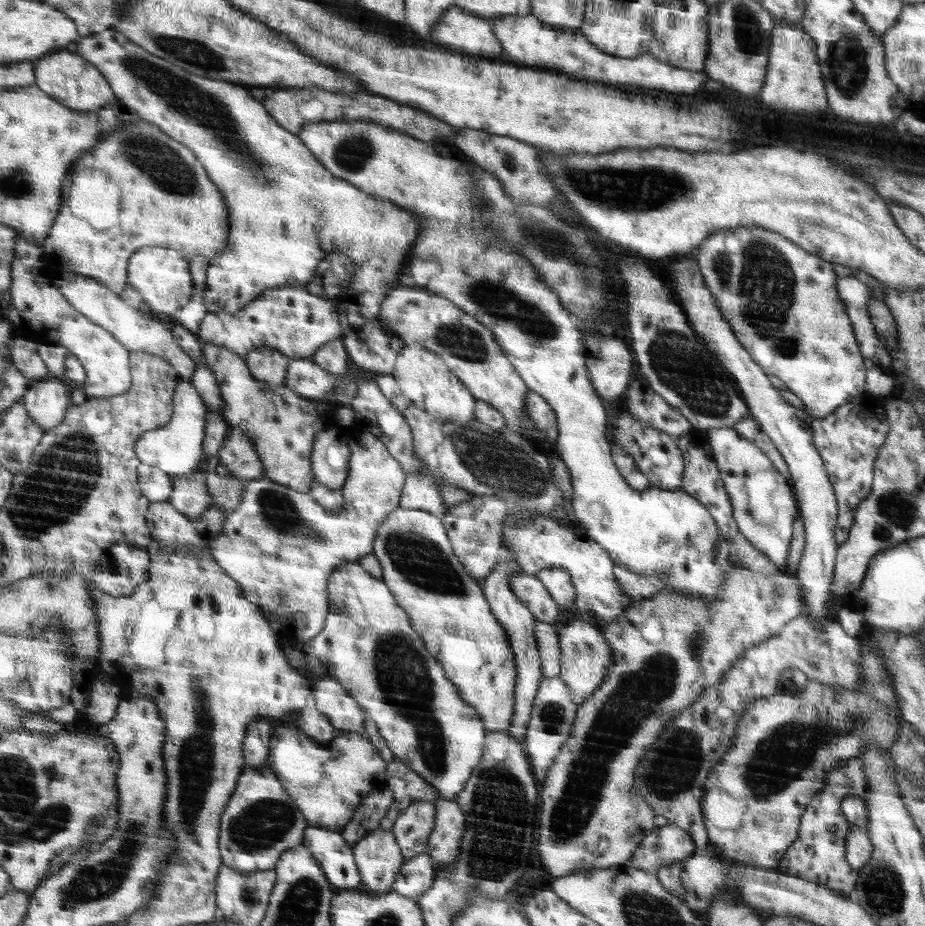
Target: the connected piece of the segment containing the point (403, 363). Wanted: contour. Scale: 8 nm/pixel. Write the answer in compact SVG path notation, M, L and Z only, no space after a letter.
M420 343L405 345L398 353L394 370L391 372L400 391L422 409L433 416L442 418L445 422L457 423L474 420L475 404L478 399L468 390L468 387L453 373L448 370L446 363L440 355Z

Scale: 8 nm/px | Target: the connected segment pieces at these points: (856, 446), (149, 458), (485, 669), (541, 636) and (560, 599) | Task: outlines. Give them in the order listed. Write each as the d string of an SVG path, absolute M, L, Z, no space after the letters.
M869 392L844 404L834 414L825 418L813 418L811 431L814 446L827 467L835 496L838 498L839 518L835 528L835 539L844 544L850 535L859 504L874 490L874 470L878 462L879 449L886 443L890 422L887 420L883 401Z
M183 381L175 394L174 420L172 420L171 424L168 424L166 427L148 432L143 436L143 438L139 441L139 444L136 446L139 458L143 463L161 468L168 472L168 474L176 477L198 475L199 472L206 472L206 468L210 468L210 473L212 473L216 460L211 461L211 458L209 458L211 455L207 454L207 448L205 448L208 436L207 417L209 414L208 405L206 405L206 400L204 400L202 393L200 393L200 389L198 389L192 381Z
M398 507L379 527L373 555L382 567L382 580L390 587L400 604L411 617L411 624L423 637L432 656L443 665L448 680L459 688L464 702L476 708L488 731L504 731L514 716L516 659L508 643L504 627L498 623L484 596L482 583L464 568L451 546L447 527L435 513Z
M536 620L536 649L538 649L544 677L556 678L560 674L560 641L555 625Z
M554 567L544 569L543 571L534 574L543 581L548 592L551 593L556 603L563 608L571 606L576 601L576 588L572 583L572 576L564 569L564 567Z

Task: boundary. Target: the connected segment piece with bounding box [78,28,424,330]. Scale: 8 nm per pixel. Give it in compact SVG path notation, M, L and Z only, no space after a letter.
M118 28L107 30L100 34L94 34L86 40L80 42L80 55L84 56L86 60L90 60L92 64L95 64L99 70L107 77L108 82L111 83L116 96L120 100L124 100L130 108L134 108L140 114L141 119L154 122L154 124L160 126L161 130L164 130L166 134L170 134L172 138L187 144L197 156L204 163L204 166L208 169L212 181L216 181L216 185L220 186L222 192L224 192L224 198L228 201L228 207L231 212L231 224L230 224L230 238L226 242L226 248L220 252L220 256L211 262L210 270L208 272L208 284L206 284L206 305L210 313L217 313L220 311L228 311L230 313L236 313L240 311L240 308L244 307L252 300L258 298L258 295L264 291L272 290L280 286L294 286L306 288L306 283L312 278L312 270L316 268L316 264L320 263L320 246L322 246L322 256L330 255L331 252L340 250L342 254L350 256L354 263L354 278L352 278L350 296L352 298L346 304L346 317L350 326L355 330L357 327L372 322L378 317L380 308L384 303L384 300L388 296L388 292L399 286L398 276L406 270L406 264L410 260L412 255L412 248L416 244L416 234L420 234L423 219L419 220L415 216L414 211L410 209L404 209L400 205L396 205L394 201L384 198L376 197L376 195L368 195L367 192L356 187L355 184L350 183L346 179L335 177L324 165L320 163L320 160L314 155L314 153L300 140L295 133L288 132L283 125L278 124L276 119L270 115L264 104L256 100L251 94L248 94L244 88L236 86L231 81L215 80L204 76L198 76L195 73L189 72L180 65L175 65L164 57L156 55L148 51L147 48L132 41L128 36Z

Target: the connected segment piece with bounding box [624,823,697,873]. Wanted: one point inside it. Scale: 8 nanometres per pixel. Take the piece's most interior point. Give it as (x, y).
(663, 845)

